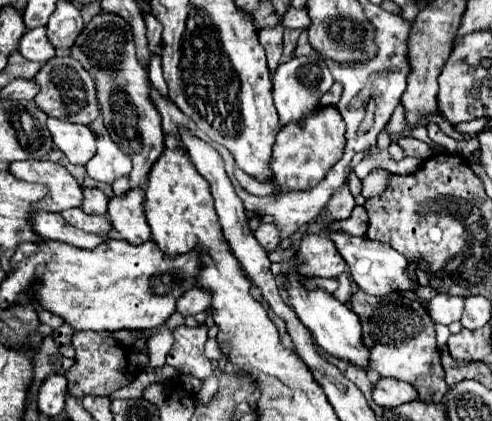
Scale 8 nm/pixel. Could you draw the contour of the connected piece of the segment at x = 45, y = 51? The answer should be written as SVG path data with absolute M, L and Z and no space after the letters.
M45 27L27 29L27 33L19 41L19 53L29 61L49 61L55 55L55 49L53 45L49 45L49 37L45 37Z

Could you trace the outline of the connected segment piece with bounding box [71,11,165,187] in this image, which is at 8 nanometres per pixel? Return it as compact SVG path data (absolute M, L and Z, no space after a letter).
M101 11L95 15L81 37L73 43L71 57L77 59L85 71L95 79L97 87L97 101L101 105L101 115L109 137L117 143L117 147L131 157L131 187L145 187L147 173L151 165L163 153L163 129L161 129L161 115L151 101L151 81L149 69L137 61L135 45L133 45L133 31L129 23L115 13Z

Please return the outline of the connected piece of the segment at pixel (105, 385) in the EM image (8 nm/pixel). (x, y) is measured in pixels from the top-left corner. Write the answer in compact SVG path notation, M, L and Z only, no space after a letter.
M81 331L73 335L75 365L65 373L69 381L69 393L77 399L85 395L111 395L113 391L129 385L139 371L147 367L145 355L145 335L135 335L133 331L115 333L93 333Z

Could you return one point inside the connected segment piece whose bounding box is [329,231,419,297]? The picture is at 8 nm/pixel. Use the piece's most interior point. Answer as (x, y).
(375, 267)

